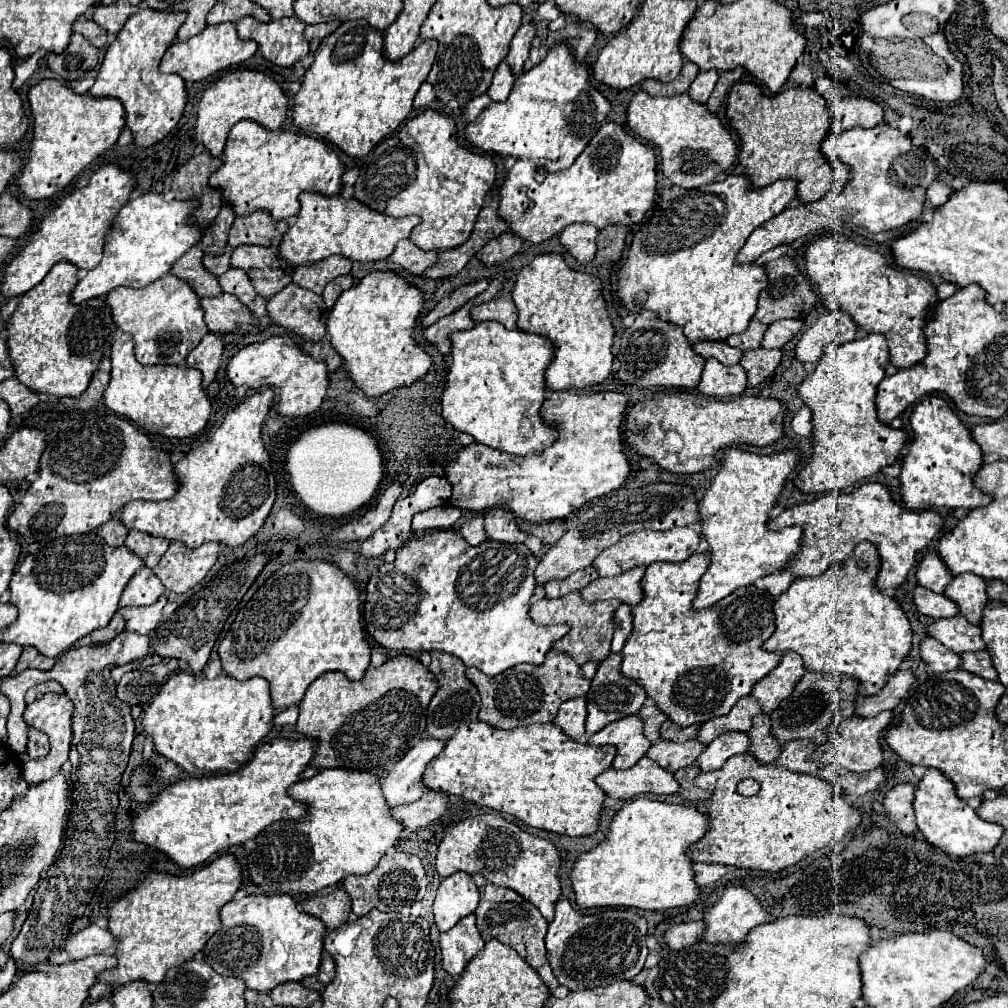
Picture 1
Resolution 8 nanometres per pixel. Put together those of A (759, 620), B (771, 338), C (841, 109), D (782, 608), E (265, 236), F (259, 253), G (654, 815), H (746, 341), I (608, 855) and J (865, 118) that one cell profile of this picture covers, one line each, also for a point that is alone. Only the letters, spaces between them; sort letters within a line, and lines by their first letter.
A
B
C J
D
E
F
G I
H

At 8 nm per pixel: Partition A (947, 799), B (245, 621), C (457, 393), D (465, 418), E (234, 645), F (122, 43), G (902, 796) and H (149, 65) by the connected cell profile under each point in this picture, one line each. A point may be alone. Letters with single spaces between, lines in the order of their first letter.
A
B E
C D
F H
G

